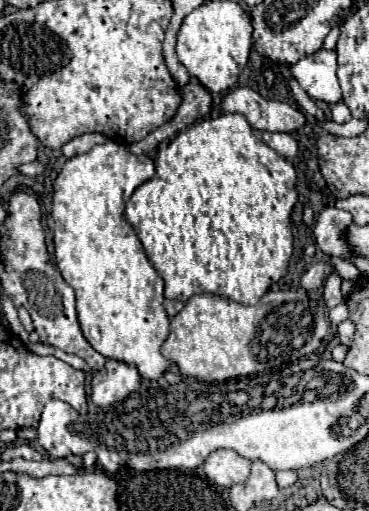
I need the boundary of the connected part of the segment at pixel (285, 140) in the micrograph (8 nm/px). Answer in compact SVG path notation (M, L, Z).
M262 132L262 140L284 158L292 158L298 152L298 144L290 134L282 132Z

